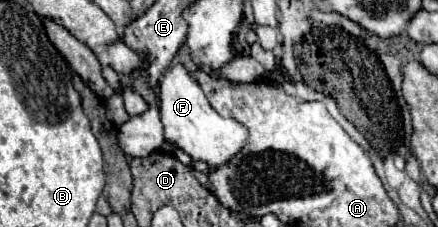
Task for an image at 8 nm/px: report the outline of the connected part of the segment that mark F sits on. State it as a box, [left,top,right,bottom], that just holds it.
[159,65,249,169]

